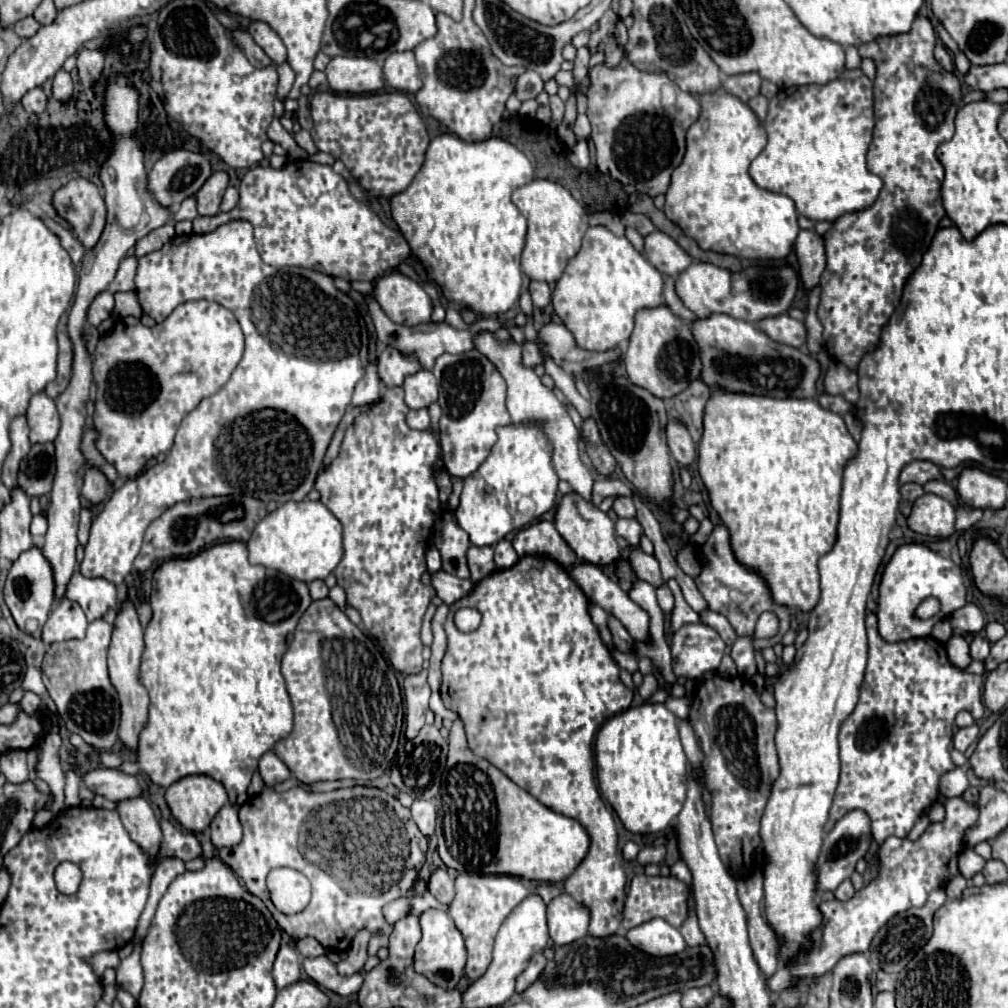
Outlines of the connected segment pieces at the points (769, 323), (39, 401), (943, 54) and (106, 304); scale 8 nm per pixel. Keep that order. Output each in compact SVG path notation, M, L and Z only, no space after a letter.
M777 315L777 317L763 319L759 321L759 329L763 333L769 333L773 341L781 341L783 345L801 347L807 341L807 327L789 315Z
M37 393L29 401L27 421L31 429L31 443L47 443L57 437L59 431L59 413L55 401L45 393Z
M937 43L937 47L935 47L935 59L937 59L947 71L953 71L953 59L951 59L951 55L949 55L949 51L945 49L943 43Z
M101 291L101 293L93 299L91 307L87 309L87 323L93 325L93 327L97 327L97 325L101 325L105 319L109 319L111 313L113 313L113 295L111 295L109 291Z

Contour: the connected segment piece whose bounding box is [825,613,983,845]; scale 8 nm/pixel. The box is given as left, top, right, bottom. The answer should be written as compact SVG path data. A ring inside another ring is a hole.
M875 613L867 615L865 627L869 639L867 669L859 691L859 703L855 711L843 721L839 731L841 775L829 821L825 823L825 833L829 833L845 813L863 809L871 817L873 839L881 845L891 835L907 837L917 817L921 817L925 809L935 803L935 797L939 795L939 777L955 767L949 755L955 715L959 711L969 711L975 719L983 717L983 677L953 667L947 659L945 645L931 637L909 639L901 643L883 641L877 633Z

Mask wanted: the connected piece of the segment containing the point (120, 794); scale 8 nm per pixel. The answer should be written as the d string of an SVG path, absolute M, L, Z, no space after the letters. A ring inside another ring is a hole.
M95 769L85 773L85 785L95 791L97 795L103 795L111 801L125 801L135 799L143 795L141 783L135 775L127 775L119 769Z

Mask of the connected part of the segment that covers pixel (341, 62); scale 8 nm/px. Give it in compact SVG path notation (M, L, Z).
M333 57L325 69L329 87L337 93L373 93L379 91L383 81L383 71L377 61L367 57Z

